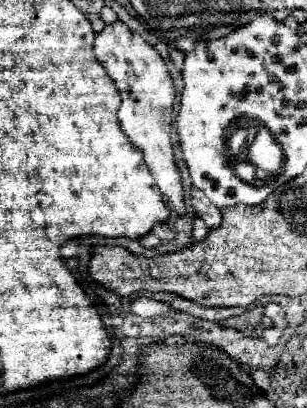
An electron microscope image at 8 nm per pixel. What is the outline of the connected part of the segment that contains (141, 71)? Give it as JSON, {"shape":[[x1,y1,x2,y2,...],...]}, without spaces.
{"shape":[[123,21,107,23,103,31,97,33,95,55,101,63,105,63,109,75,113,75,113,81,121,91,121,109,117,117,125,135,143,153,153,179,161,189,163,197,169,201,171,209,177,213,185,213,181,175,177,171,173,149,171,149,175,87,167,73,167,65,163,57,141,35,133,33]]}

